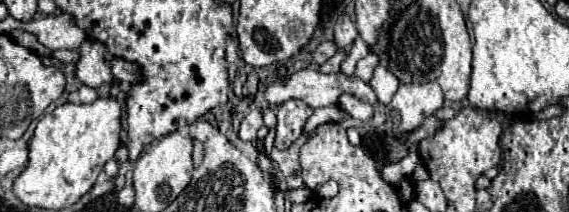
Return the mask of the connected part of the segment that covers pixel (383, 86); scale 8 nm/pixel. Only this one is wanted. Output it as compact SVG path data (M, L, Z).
M376 66L376 68L374 68L374 76L372 76L372 80L370 80L370 86L374 88L378 100L380 100L382 104L388 104L388 102L392 100L392 96L396 94L400 82L398 82L398 78L396 78L394 74L390 74L384 66Z

